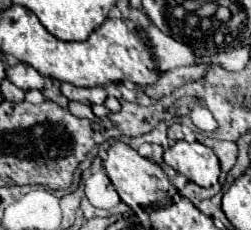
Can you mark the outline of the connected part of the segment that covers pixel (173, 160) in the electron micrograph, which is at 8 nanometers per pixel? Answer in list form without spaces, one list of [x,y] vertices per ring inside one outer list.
[[[177,141],[173,147],[165,151],[165,163],[205,189],[213,187],[219,179],[217,155],[199,141]]]

